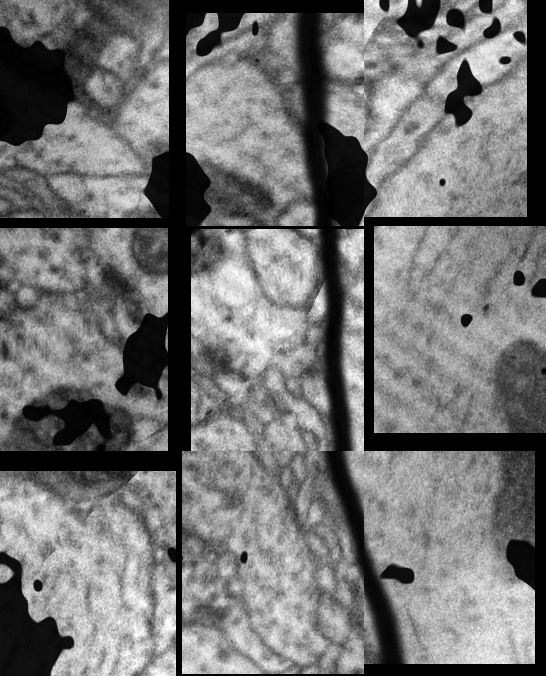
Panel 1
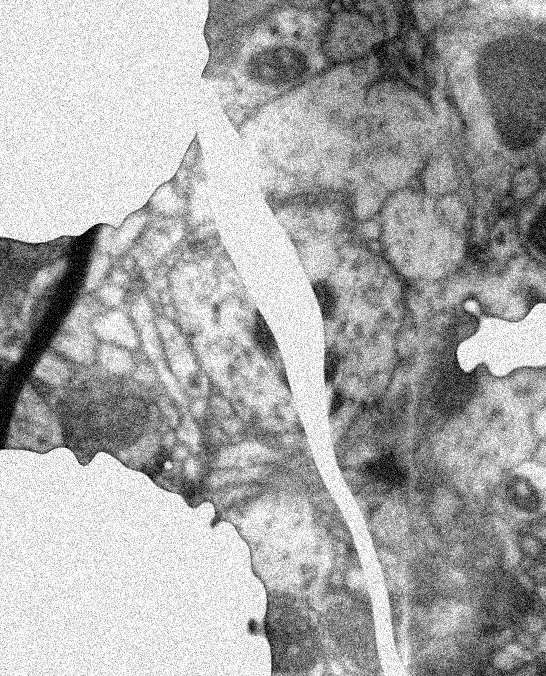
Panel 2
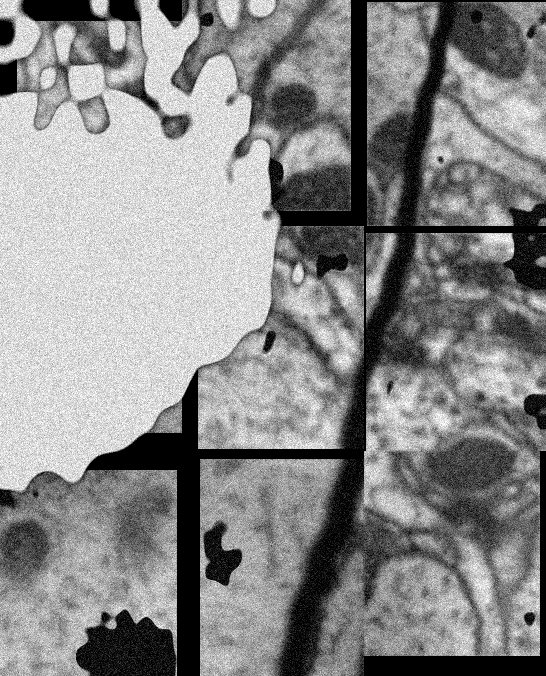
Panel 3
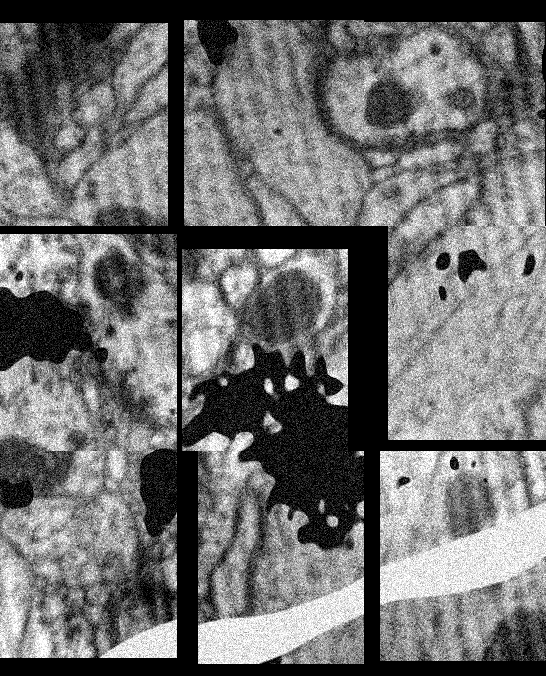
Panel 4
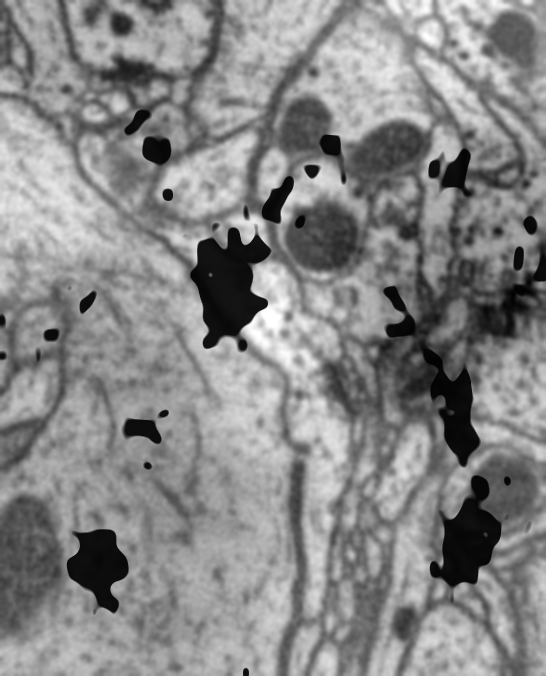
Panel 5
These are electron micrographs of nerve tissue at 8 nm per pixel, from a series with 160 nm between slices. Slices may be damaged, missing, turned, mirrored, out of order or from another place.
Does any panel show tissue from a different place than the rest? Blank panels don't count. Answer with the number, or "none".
2

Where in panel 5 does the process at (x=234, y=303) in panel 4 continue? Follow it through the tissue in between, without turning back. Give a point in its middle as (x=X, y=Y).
(x=272, y=166)

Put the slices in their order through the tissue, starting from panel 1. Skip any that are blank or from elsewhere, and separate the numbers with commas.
1, 4, 5, 3

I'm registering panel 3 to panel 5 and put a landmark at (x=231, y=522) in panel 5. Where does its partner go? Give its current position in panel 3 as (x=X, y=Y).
(x=273, y=536)

